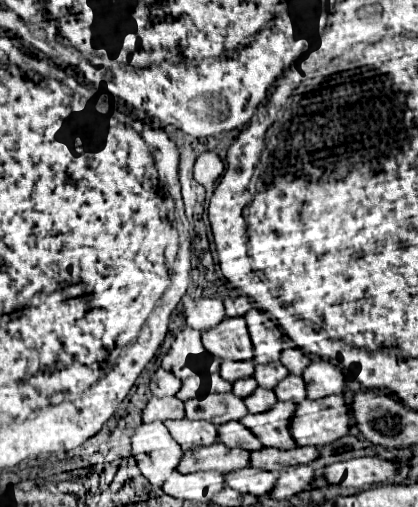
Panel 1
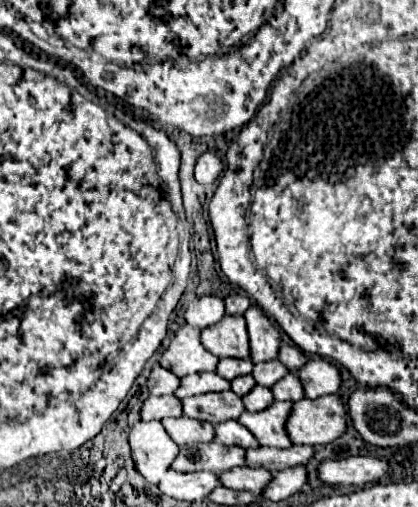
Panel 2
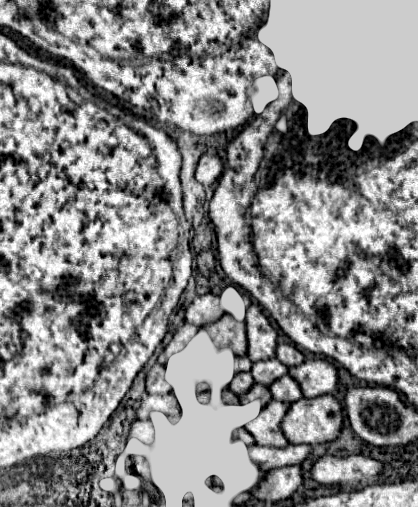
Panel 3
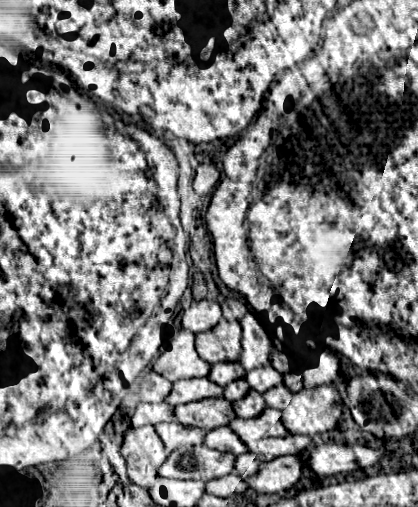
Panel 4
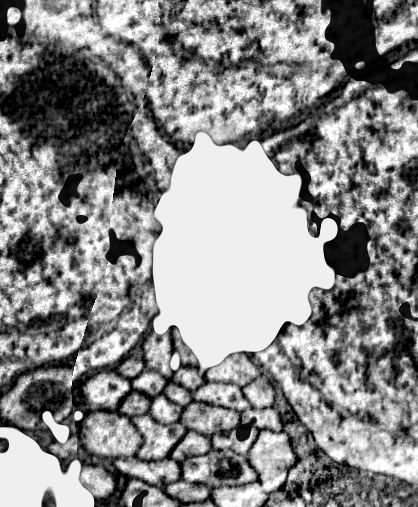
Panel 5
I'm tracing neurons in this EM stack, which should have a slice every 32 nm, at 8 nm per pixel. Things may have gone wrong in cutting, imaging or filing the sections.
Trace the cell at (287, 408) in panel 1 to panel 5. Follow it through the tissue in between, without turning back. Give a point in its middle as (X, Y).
(158, 440)

